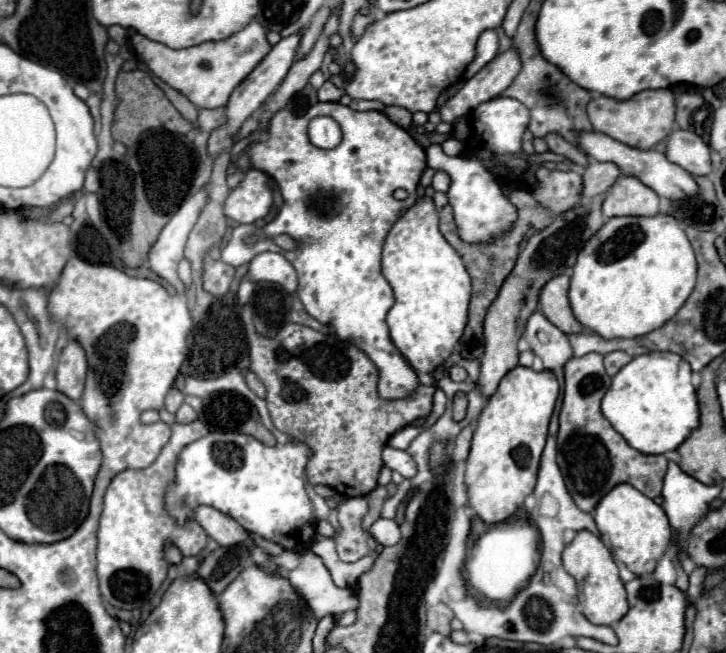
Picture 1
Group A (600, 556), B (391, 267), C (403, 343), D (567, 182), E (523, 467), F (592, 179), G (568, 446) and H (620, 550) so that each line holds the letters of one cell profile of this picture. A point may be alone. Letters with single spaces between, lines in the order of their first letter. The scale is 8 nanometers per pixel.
A
B C
D
E
F
G
H

